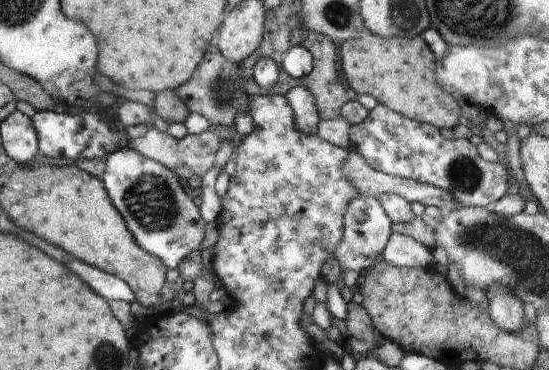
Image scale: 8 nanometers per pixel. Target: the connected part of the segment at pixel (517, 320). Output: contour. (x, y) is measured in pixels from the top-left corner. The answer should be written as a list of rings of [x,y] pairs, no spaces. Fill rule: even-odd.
[[[504,286],[488,288],[488,315],[497,328],[504,332],[518,332],[525,324],[523,304]]]

